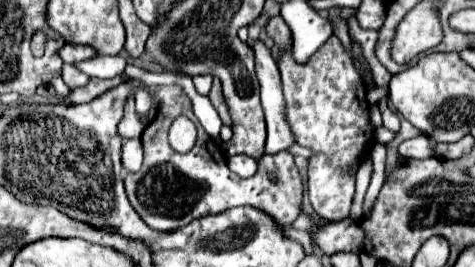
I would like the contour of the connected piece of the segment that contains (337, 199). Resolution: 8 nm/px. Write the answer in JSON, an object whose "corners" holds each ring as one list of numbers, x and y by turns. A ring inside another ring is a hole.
{"corners":[[281,16,269,18,267,34,281,50,277,66,285,96,285,118,295,144,313,152,309,158,309,200,321,218,329,222,345,220,353,206,355,172,375,140,375,128,369,120,367,86,337,36,331,36,305,64,299,64,293,58,293,34],[337,74,339,86,333,86,333,82,337,82]]}

